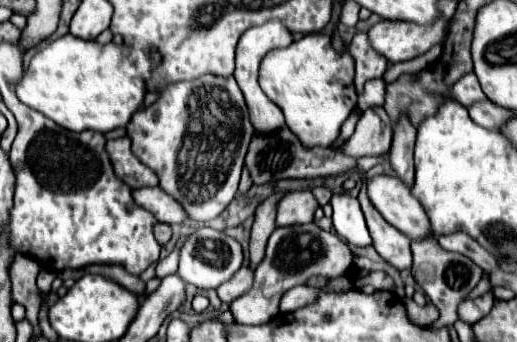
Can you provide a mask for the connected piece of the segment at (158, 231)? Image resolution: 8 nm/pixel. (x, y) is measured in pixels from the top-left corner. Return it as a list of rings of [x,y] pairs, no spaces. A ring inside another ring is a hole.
[[[158,223],[154,227],[154,235],[158,242],[163,246],[166,244],[172,237],[172,230],[168,224]]]

